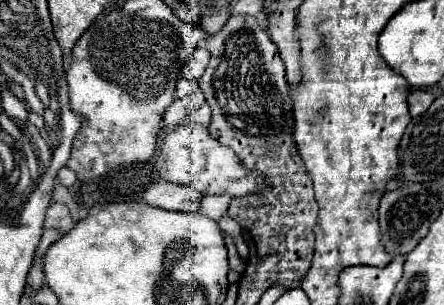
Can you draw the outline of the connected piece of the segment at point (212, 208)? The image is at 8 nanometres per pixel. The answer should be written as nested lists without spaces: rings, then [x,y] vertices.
[[[206,194],[202,198],[200,214],[206,214],[214,220],[220,220],[220,216],[228,210],[228,206],[230,206],[230,196],[226,196],[226,194]]]

